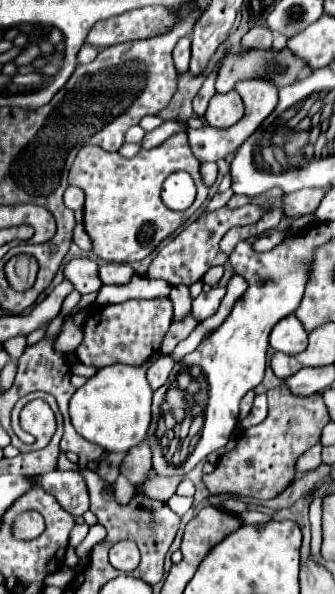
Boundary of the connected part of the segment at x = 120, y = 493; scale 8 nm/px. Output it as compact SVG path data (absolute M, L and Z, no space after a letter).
M119 476L115 482L113 482L113 494L115 498L125 504L127 500L131 500L135 496L135 486L129 484L129 480L125 476Z

